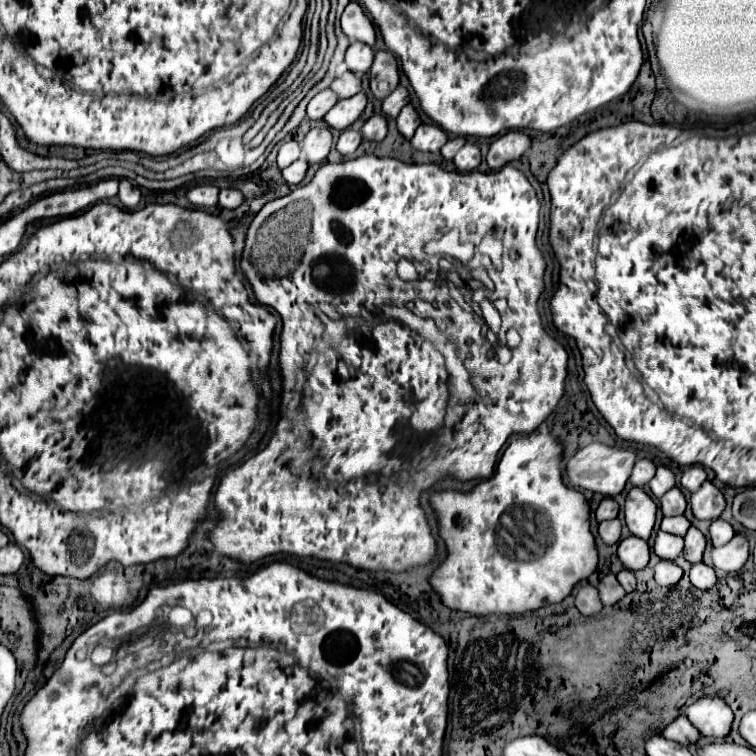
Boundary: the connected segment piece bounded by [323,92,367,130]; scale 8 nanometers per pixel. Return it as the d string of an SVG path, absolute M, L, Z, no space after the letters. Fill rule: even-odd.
M363 92L351 96L351 98L345 98L345 100L339 100L327 114L325 114L325 122L331 126L331 128L337 128L337 130L345 130L349 128L359 116L361 112L365 110L365 104L367 104L367 96Z

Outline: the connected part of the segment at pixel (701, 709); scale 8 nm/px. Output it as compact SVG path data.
M703 696L695 700L691 706L687 706L685 716L701 734L719 740L729 734L733 722L731 708L717 696Z

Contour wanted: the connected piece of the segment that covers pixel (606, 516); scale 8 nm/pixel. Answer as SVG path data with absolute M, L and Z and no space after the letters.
M603 498L597 512L595 512L595 518L597 522L603 522L603 520L611 520L611 518L617 518L619 514L619 506L613 498Z

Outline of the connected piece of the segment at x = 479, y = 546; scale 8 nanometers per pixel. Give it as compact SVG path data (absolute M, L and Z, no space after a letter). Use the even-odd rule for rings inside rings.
M551 434L519 436L509 442L497 472L487 482L479 482L467 493L436 489L430 494L430 504L439 516L439 532L449 550L447 560L431 576L431 584L447 608L477 616L523 614L543 604L561 602L579 580L595 570L597 550L589 532L589 504L581 492L563 484L559 470L561 452L563 446Z

